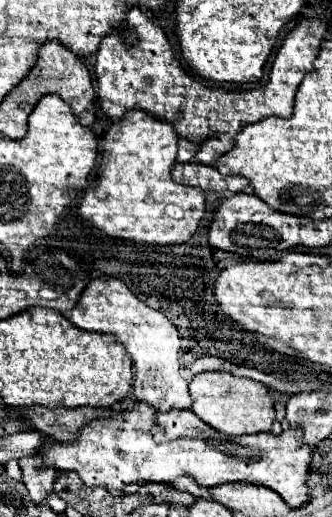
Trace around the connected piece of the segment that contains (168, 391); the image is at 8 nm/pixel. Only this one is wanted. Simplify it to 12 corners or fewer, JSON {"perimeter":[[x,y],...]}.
{"perimeter":[[118,277],[90,279],[68,319],[112,333],[134,395],[190,409],[182,337]]}

